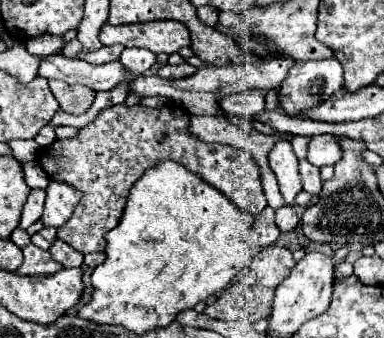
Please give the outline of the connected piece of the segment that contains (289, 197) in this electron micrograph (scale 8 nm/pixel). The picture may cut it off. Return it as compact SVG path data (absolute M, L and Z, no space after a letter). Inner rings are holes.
M290 141L274 143L274 147L268 153L268 161L270 161L270 169L278 179L280 193L286 205L292 205L294 197L302 191L302 187L300 187L300 175L298 175L298 159L292 151Z

